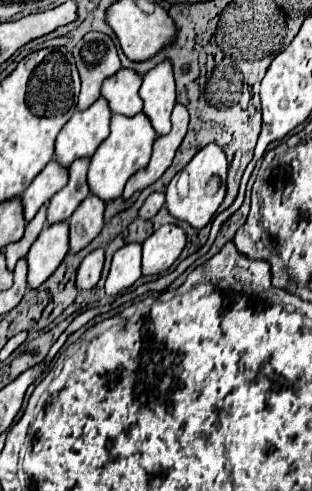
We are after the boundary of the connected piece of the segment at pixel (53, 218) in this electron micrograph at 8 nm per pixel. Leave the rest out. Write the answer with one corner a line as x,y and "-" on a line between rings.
82,158
74,160
74,164
68,168
68,184
48,204
48,220
46,220
48,226
70,220
74,210
88,196
88,186
86,186
88,164
90,162

